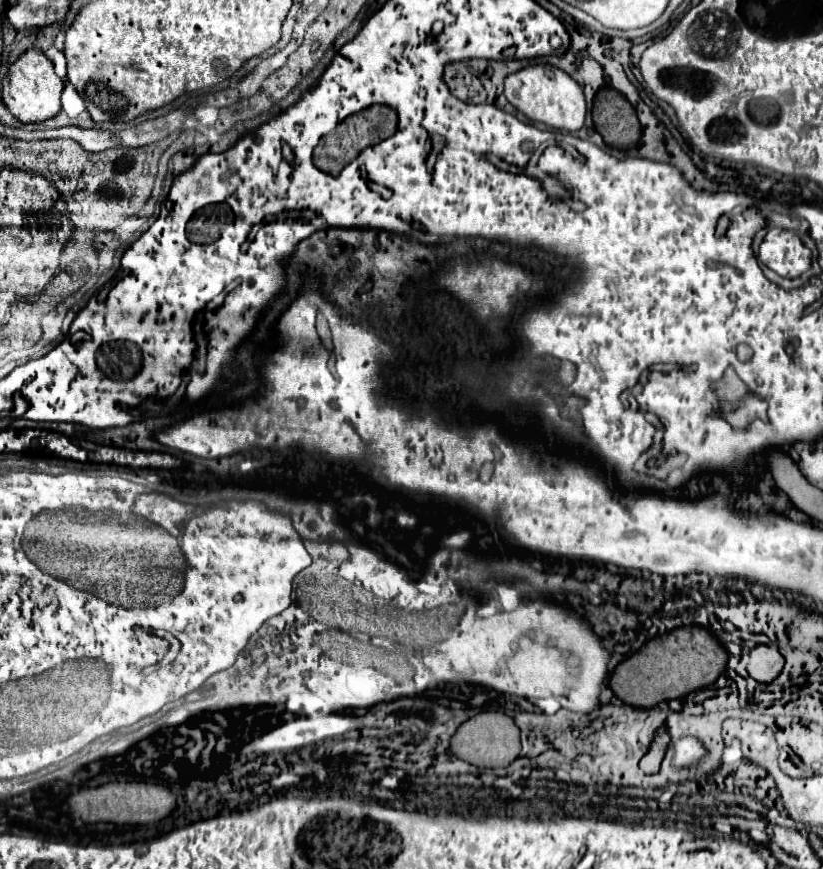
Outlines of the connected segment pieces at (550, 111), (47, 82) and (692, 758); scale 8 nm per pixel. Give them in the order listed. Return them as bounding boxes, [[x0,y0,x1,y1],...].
[[505,65,587,131],[3,47,63,123],[673,737,705,767]]

